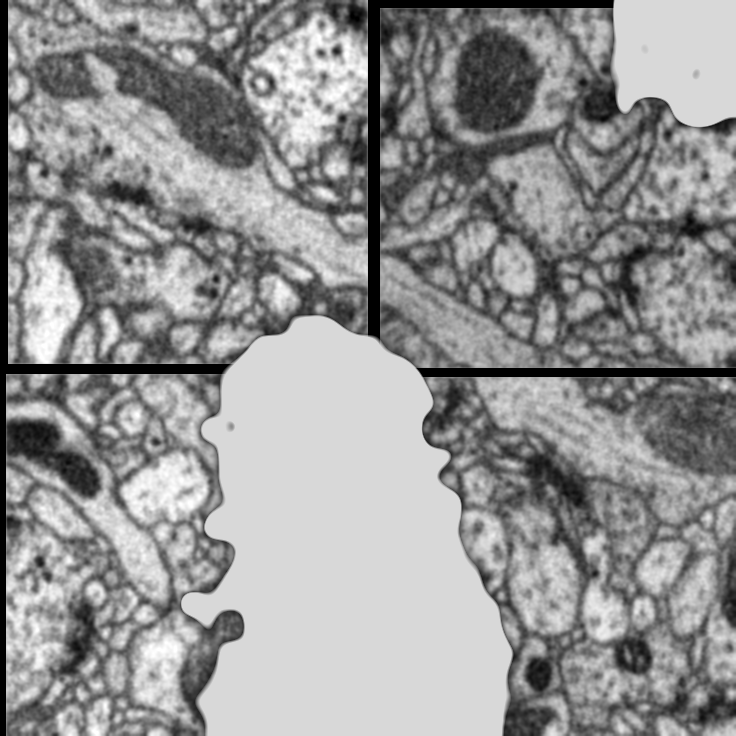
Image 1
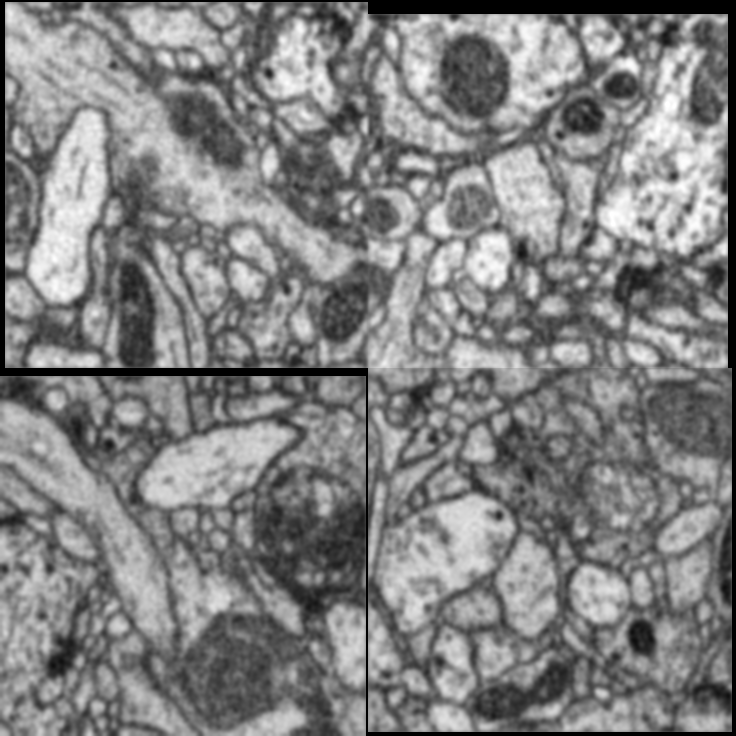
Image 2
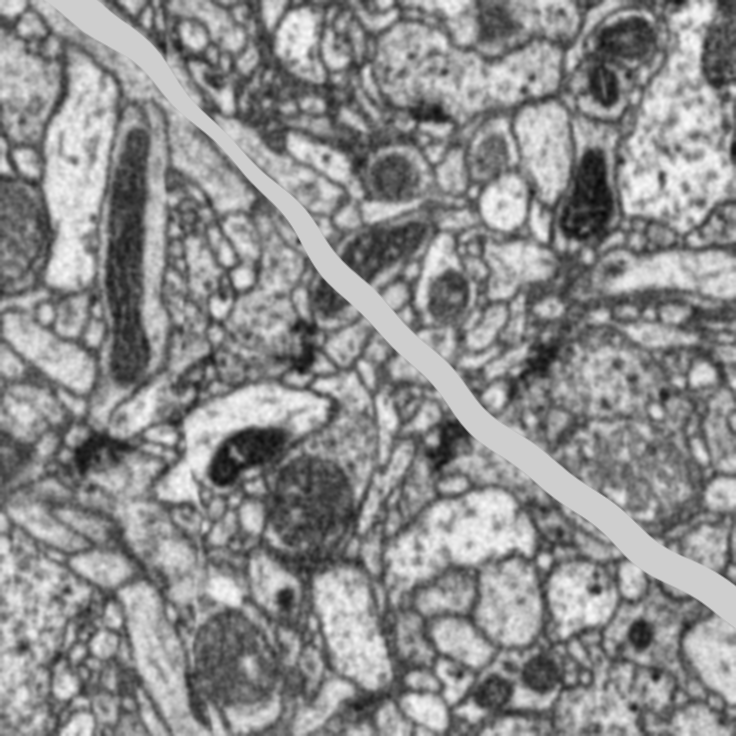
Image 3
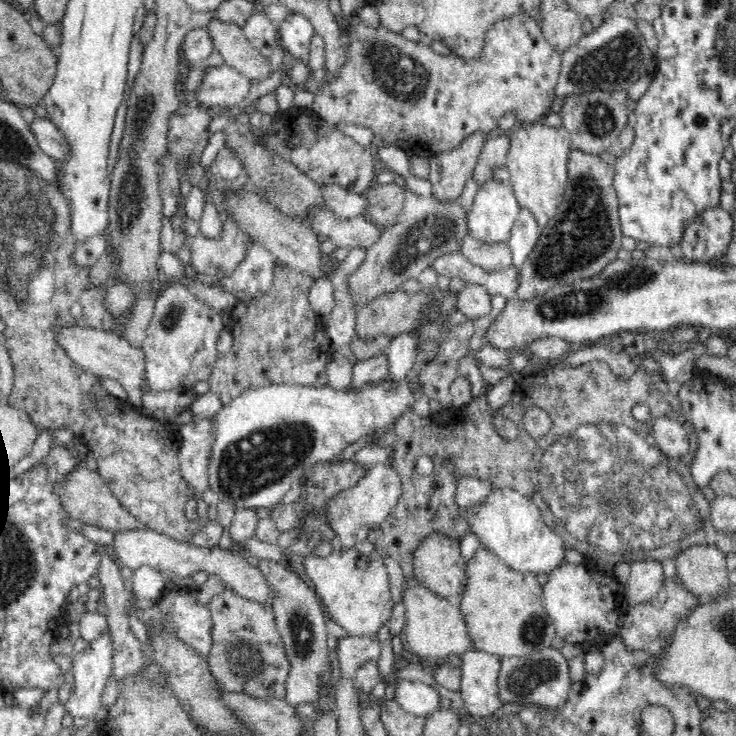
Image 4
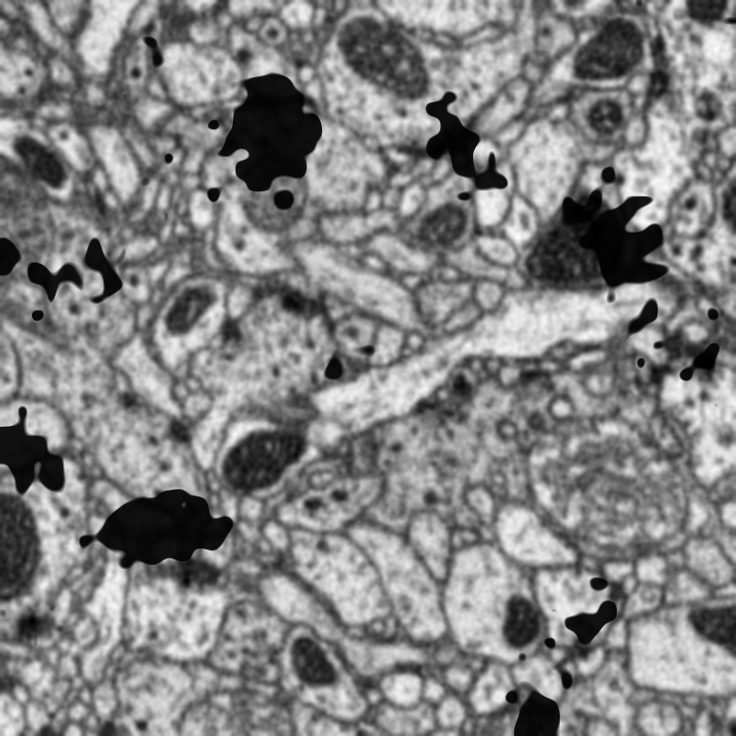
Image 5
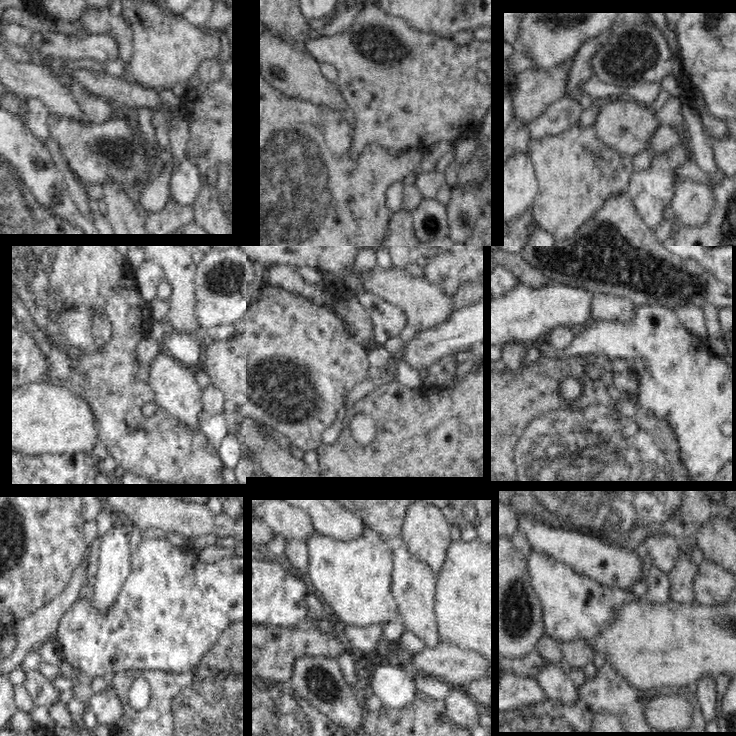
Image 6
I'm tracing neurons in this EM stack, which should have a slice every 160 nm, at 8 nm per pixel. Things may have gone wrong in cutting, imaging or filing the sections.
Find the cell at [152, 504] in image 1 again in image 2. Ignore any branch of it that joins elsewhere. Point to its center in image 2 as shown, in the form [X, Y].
[209, 469]

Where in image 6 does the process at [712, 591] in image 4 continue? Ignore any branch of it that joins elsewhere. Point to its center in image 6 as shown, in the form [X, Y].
[721, 542]

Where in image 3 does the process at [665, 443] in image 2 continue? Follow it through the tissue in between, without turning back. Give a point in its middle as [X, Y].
[724, 447]

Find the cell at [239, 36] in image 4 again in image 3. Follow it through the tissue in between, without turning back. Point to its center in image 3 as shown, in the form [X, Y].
[187, 5]

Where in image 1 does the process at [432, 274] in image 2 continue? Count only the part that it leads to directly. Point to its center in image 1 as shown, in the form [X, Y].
[474, 241]

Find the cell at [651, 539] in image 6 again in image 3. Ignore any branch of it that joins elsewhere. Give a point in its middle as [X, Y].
[632, 576]

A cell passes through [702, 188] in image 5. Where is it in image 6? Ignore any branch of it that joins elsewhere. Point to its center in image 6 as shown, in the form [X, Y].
[694, 202]

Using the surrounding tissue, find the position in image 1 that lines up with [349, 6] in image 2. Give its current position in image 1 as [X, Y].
[352, 1]

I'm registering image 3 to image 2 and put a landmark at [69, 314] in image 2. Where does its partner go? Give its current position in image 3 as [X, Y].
[59, 335]

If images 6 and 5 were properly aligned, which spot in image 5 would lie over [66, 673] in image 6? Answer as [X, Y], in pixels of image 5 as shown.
[69, 667]

